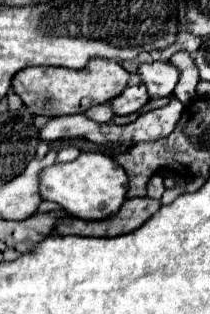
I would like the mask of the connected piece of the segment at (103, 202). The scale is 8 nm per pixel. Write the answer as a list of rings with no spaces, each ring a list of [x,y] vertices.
[[[85,151],[75,161],[55,163],[39,173],[39,195],[45,201],[59,203],[63,211],[79,219],[105,219],[115,215],[125,201],[127,175],[119,163],[103,153]]]

